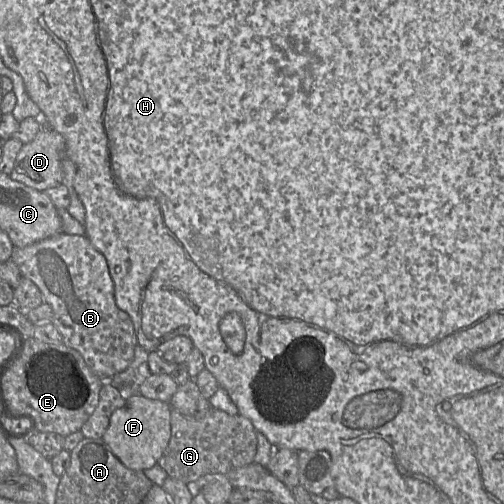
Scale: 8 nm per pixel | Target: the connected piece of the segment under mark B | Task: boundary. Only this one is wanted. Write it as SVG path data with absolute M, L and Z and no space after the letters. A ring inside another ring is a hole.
M59 233L26 247L15 247L12 252L11 260L19 268L22 278L27 278L31 280L33 283L35 283L43 295L44 303L47 303L51 306L53 310L53 324L61 333L63 343L66 346L78 351L83 357L87 366L95 375L97 375L101 380L110 381L110 379L113 376L123 372L130 366L134 358L135 346L138 344L138 338L135 334L133 322L130 316L117 306L114 295L114 282L110 275L107 261L103 256L103 254L93 246L93 244L88 239L88 237L86 237L86 235L81 236L81 235Z

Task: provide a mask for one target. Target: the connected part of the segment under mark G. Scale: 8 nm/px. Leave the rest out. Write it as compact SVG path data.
M171 408L171 437L157 462L168 476L185 484L206 474L227 474L232 469L254 463L257 453L257 430L246 417L211 409L201 418L187 417Z

